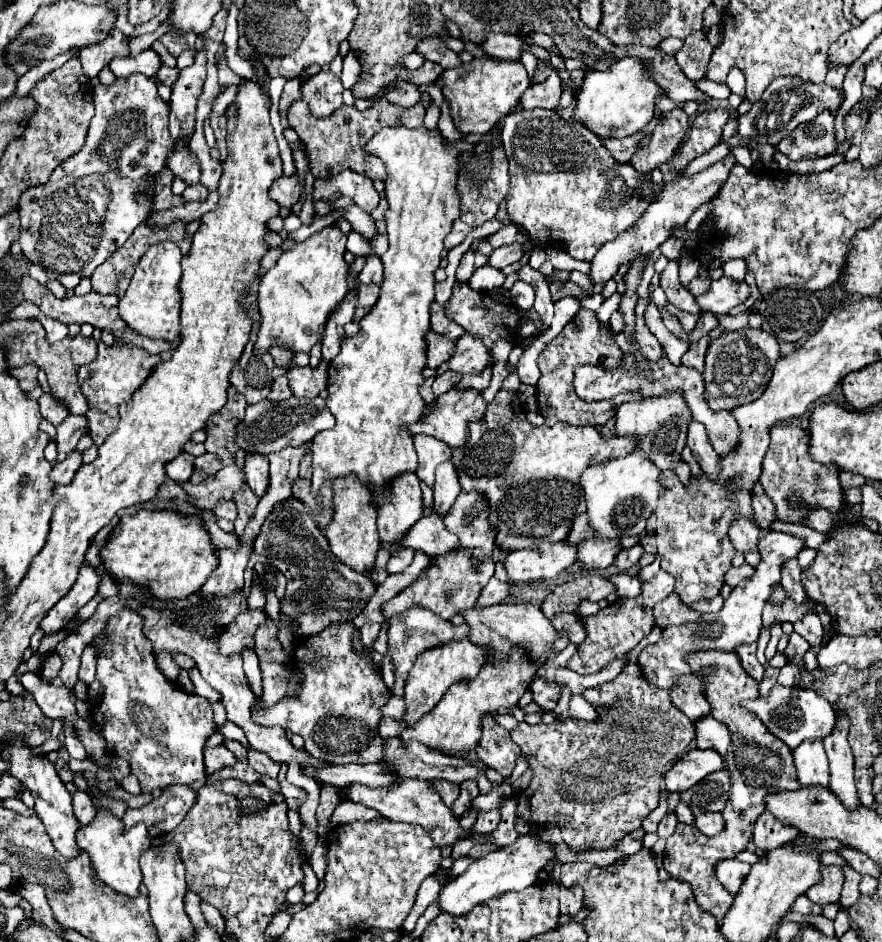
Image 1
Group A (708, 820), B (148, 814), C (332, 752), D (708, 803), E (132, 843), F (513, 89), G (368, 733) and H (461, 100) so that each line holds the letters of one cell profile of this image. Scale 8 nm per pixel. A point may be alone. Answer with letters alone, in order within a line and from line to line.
A
B
C G
D
E
F H

